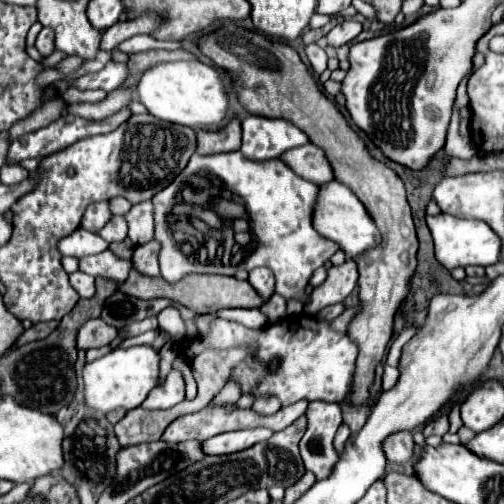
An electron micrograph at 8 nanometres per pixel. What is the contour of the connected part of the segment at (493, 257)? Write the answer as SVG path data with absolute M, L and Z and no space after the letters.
M440 212L436 216L426 216L426 224L428 224L430 234L434 238L436 258L448 270L458 268L458 266L462 266L462 268L490 266L500 260L500 238L482 220L464 220L464 218L454 218L452 214Z

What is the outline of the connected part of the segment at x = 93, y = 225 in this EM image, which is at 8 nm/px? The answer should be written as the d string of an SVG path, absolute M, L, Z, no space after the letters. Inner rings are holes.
M96 202L86 208L82 218L82 228L88 232L100 232L108 220L110 220L108 202Z

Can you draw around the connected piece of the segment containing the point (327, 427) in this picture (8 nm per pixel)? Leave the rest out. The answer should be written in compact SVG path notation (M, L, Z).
M310 402L306 410L308 430L300 440L300 452L306 470L310 470L316 480L330 476L330 468L338 462L338 454L332 446L334 434L342 424L340 404Z

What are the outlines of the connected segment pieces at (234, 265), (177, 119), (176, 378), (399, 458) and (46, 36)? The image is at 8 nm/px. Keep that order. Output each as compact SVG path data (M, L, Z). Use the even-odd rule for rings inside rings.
M228 152L228 154L194 154L188 162L188 166L182 170L182 174L178 178L174 178L162 192L154 194L152 204L154 204L154 240L160 242L160 252L158 252L158 262L160 262L160 274L166 282L178 282L188 274L224 274L224 276L234 276L238 268L242 270L252 270L256 266L266 266L274 272L276 276L276 294L280 294L284 300L300 300L302 304L306 304L308 294L306 294L306 286L310 282L310 276L316 268L324 266L326 260L330 260L330 256L338 250L338 244L320 236L314 228L312 228L312 208L318 196L318 186L314 182L308 182L300 176L296 176L282 160L266 160L266 164L262 162L254 162L254 160L246 160L242 156L242 152ZM216 178L222 180L224 186L216 186ZM216 204L220 204L222 210L214 210Z
M198 60L180 62L160 62L150 66L136 84L138 100L146 110L166 122L190 126L190 128L218 128L226 120L228 94L222 84L220 74L214 66L202 64Z
M172 370L166 376L164 384L156 386L140 406L146 410L160 410L160 408L176 406L182 400L184 400L184 380L178 370Z
M396 432L396 436L388 436L386 438L384 454L386 454L386 458L390 462L402 464L402 462L412 458L412 448L414 448L412 432Z
M42 28L38 38L36 38L36 48L42 56L50 56L54 52L54 30L52 28Z

